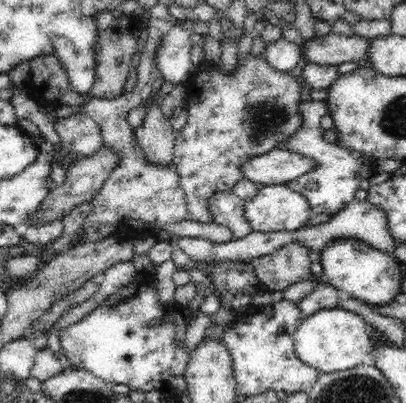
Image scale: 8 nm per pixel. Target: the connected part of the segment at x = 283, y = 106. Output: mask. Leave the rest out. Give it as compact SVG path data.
M247 55L243 65L237 63L233 71L223 71L220 60L206 62L185 85L186 100L189 104L187 123L180 133L176 133L174 145L174 165L178 170L178 183L186 193L186 209L190 220L200 223L213 221L209 201L214 195L232 192L237 181L244 180L242 167L253 157L262 156L271 149L282 147L302 129L301 110L299 109L302 84L287 72L280 72L266 64L264 55Z

